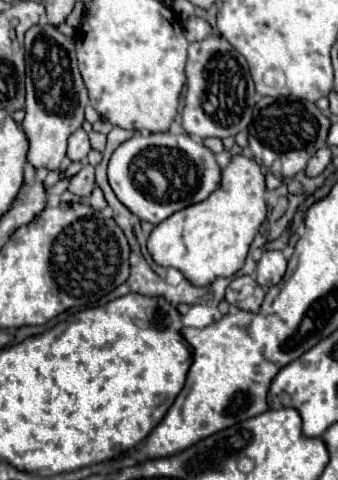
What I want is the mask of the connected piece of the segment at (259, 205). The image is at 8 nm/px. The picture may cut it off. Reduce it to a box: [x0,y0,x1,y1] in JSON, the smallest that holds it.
[147,155,267,285]

